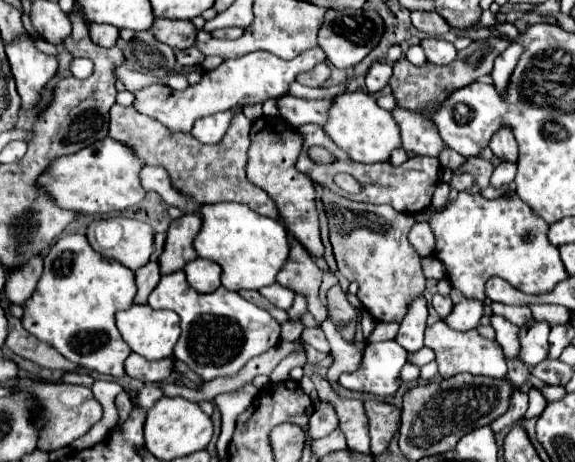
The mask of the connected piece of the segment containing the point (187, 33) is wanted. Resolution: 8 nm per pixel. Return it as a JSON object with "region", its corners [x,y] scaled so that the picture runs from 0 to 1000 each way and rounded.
{"region":[[[271,41],[264,71],[275,89],[296,97],[299,106],[330,106],[341,93],[341,58],[334,54],[334,45]]]}

